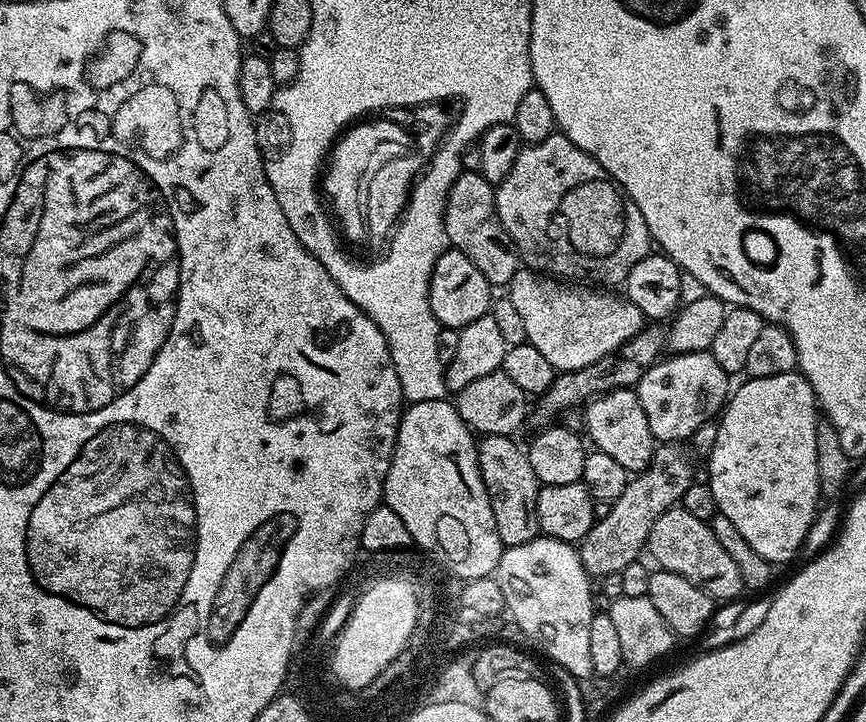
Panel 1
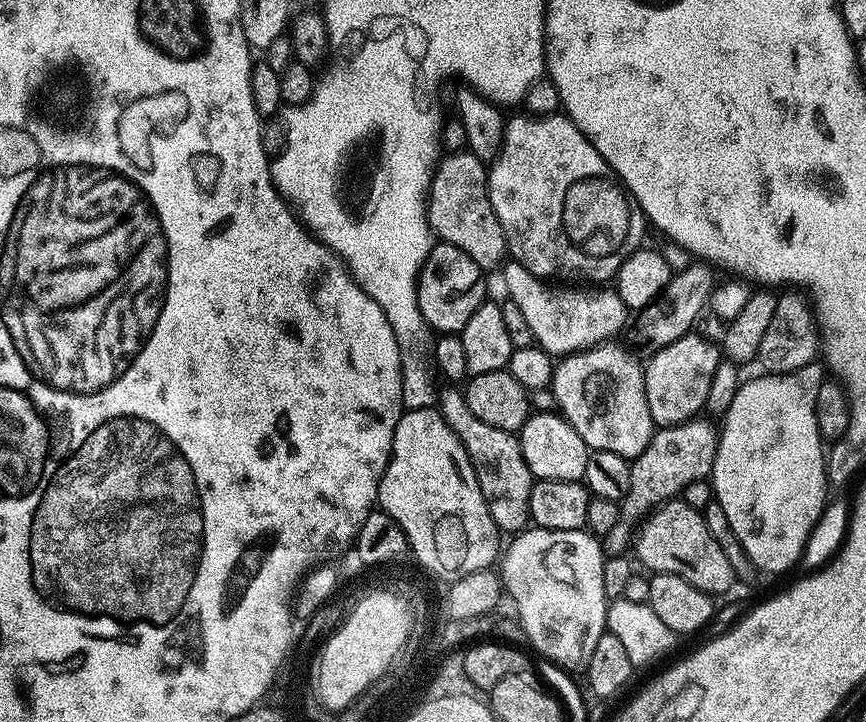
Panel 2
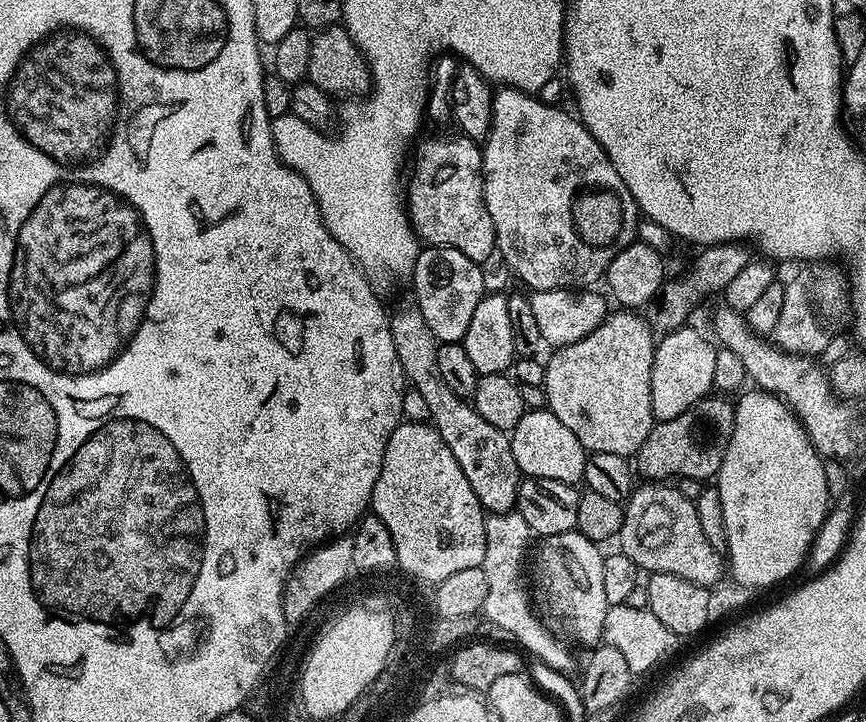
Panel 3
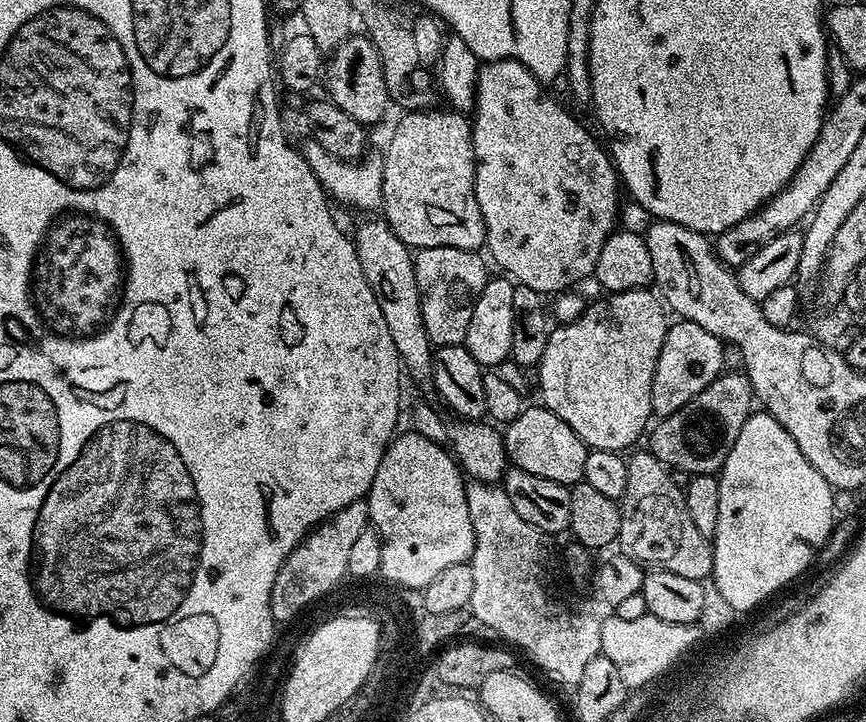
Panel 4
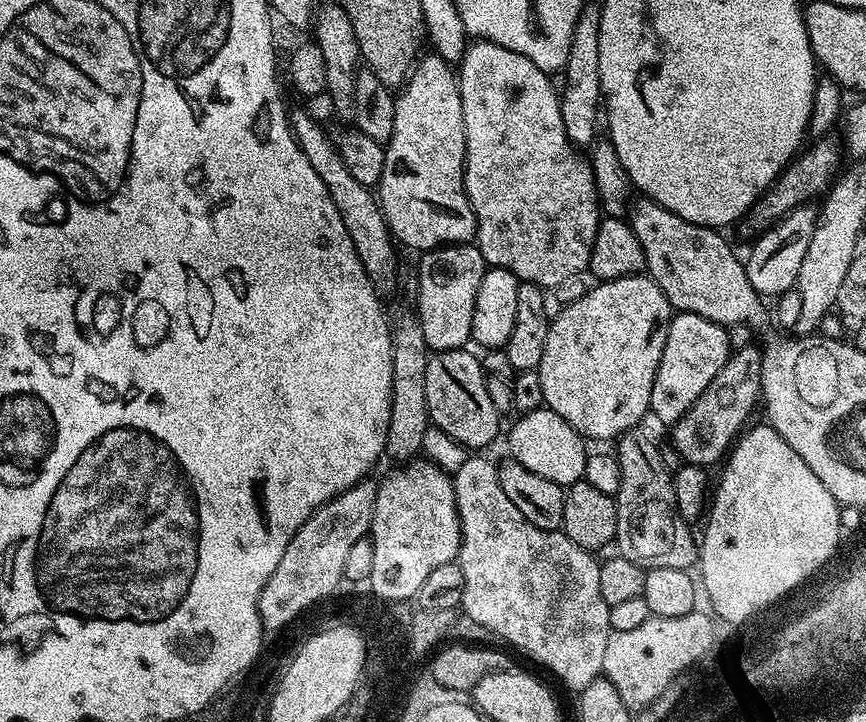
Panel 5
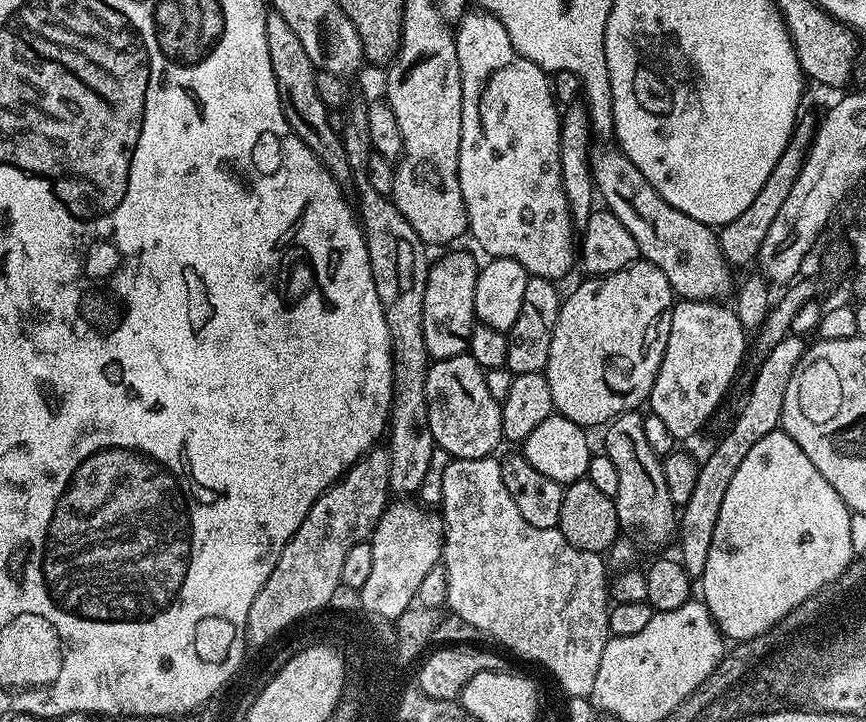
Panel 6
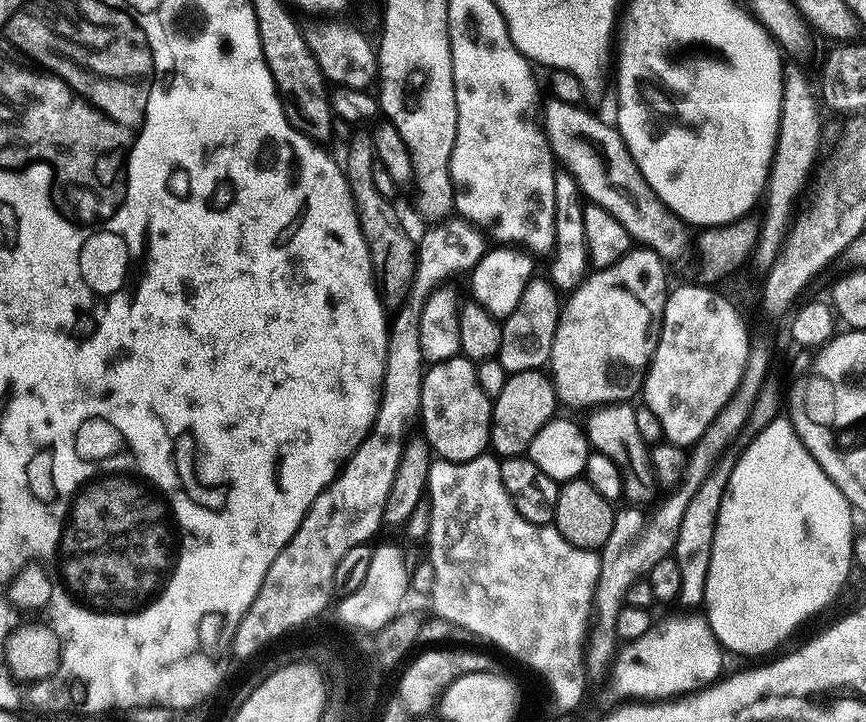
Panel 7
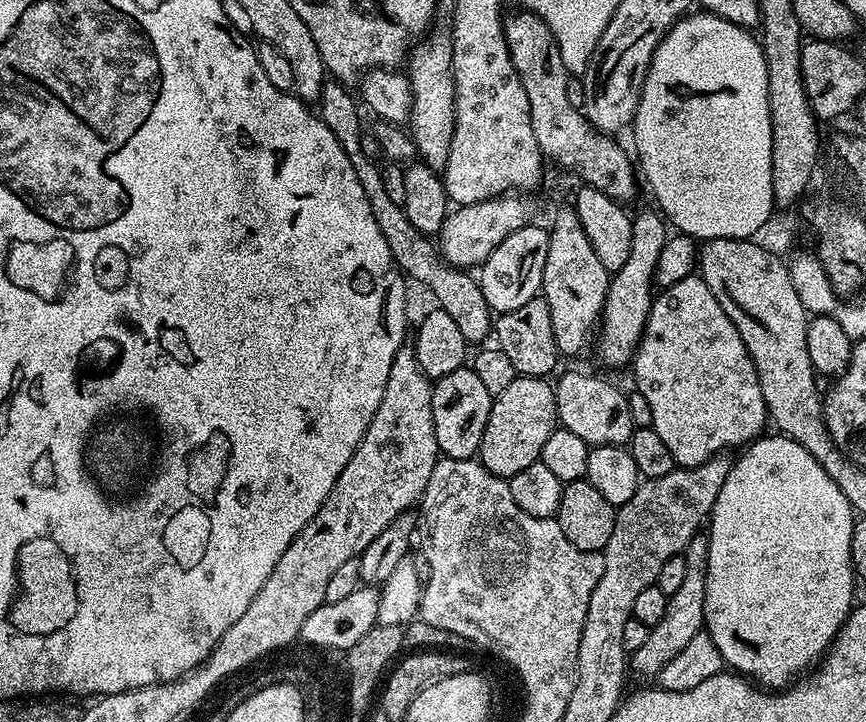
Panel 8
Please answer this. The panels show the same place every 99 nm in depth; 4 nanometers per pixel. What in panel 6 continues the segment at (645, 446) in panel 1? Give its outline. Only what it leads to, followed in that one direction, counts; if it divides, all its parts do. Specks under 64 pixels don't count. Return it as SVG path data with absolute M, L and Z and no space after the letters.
M643 258L614 274L584 278L584 281L563 297L554 338L550 338L550 358L543 370L550 382L552 407L570 422L585 430L595 424L607 425L623 412L639 409L640 403L652 395L662 354L666 354L666 338L670 334L674 293L666 274Z

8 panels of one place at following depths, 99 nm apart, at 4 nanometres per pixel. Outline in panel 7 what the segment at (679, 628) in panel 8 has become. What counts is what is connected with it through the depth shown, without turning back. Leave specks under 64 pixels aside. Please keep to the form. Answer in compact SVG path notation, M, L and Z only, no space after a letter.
M725 455L716 464L716 468L706 478L706 482L699 487L690 503L686 506L682 525L679 527L678 538L672 558L678 562L681 571L681 585L677 596L677 603L686 608L697 609L704 600L706 574L709 573L710 556L713 553L714 530L717 528L718 510L721 508L722 498L728 486L730 474L735 464L733 455Z

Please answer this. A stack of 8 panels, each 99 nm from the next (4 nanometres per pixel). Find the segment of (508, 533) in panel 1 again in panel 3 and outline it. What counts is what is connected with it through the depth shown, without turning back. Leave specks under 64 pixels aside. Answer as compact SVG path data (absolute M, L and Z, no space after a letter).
M415 306L400 308L396 313L393 311L390 319L394 350L398 350L404 379L411 389L426 401L428 420L442 438L442 442L450 446L450 454L458 458L458 466L462 466L462 474L466 474L470 490L474 490L485 513L513 511L522 473L518 462L514 462L514 450L509 433L498 430L498 426L490 426L490 422L483 420L482 414L478 414L465 397L454 394L454 390L446 386L442 374L438 371L436 335L432 333L430 326L426 326L426 318L422 318L422 314Z

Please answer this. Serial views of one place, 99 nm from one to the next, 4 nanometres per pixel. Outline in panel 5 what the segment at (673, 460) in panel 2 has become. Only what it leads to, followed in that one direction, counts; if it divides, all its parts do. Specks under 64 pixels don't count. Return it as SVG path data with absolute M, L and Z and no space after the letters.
M750 343L744 349L731 353L728 361L718 370L714 382L702 390L702 394L682 414L682 418L671 425L670 443L676 449L681 461L686 464L719 465L727 457L738 437L749 423L748 415L757 411L760 395L760 357L761 349Z

